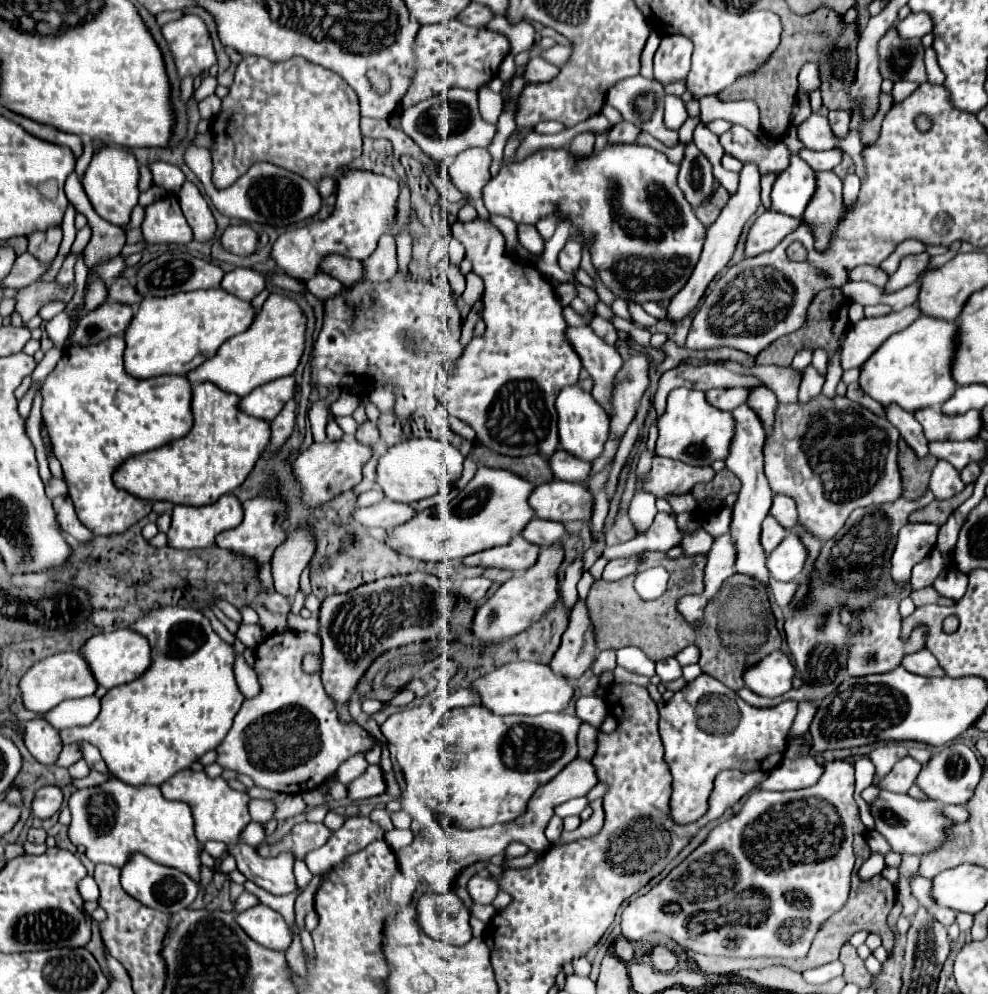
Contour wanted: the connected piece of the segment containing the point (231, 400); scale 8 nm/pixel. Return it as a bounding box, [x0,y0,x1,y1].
[114,382,270,506]

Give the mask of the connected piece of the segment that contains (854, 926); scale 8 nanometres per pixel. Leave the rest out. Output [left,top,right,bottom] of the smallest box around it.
[802,834,896,968]

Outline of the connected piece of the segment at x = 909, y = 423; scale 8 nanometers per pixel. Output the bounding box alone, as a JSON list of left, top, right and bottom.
[884,404,928,456]

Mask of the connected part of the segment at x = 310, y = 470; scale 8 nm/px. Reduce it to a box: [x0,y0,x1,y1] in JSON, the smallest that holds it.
[292,438,372,510]

